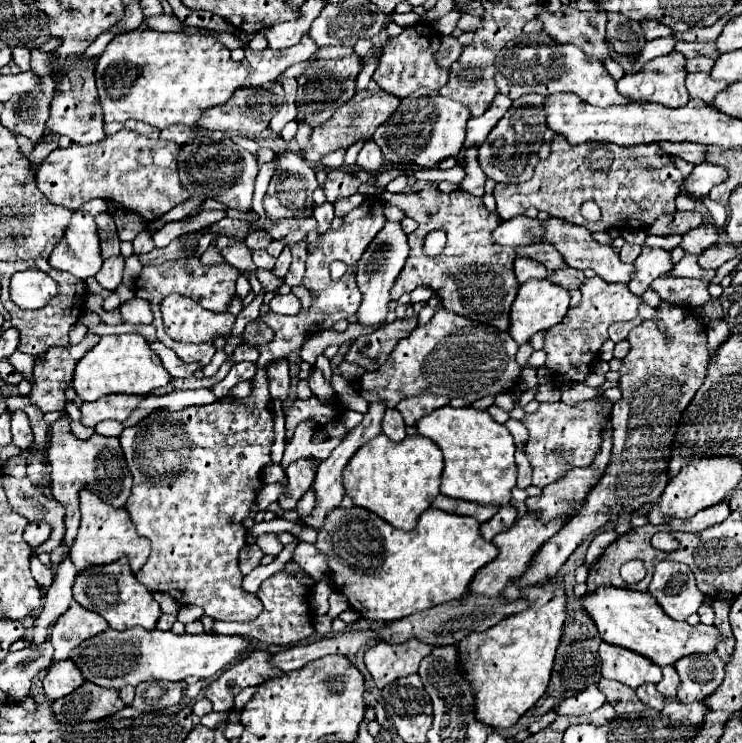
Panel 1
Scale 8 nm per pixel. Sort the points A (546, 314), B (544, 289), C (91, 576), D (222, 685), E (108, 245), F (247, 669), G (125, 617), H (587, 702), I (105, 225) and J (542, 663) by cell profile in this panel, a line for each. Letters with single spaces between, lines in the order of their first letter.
A B
C G
D F
E I
H
J

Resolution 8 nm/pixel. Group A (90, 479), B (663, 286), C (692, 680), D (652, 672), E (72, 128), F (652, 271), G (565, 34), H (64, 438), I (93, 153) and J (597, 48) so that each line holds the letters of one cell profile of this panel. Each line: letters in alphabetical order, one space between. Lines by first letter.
A H
B
C
D
E
F
G J
I

